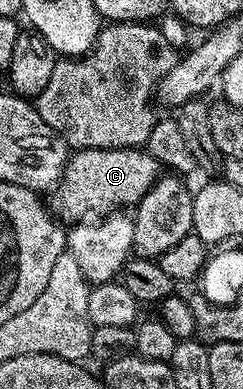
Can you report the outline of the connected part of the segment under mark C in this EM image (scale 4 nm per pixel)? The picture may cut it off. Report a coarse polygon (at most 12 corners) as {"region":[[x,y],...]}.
{"region":[[145,150],[72,151],[53,212],[75,226],[127,210],[161,166]]}

